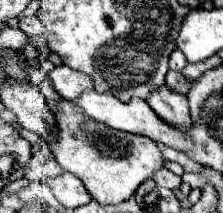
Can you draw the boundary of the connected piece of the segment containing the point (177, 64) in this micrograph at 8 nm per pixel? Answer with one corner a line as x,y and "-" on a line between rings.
175,49
173,53
171,53
171,59
169,59
169,67
173,69
173,71
181,71
181,69
185,69
189,65
189,61
185,59
185,55
179,51
179,49

